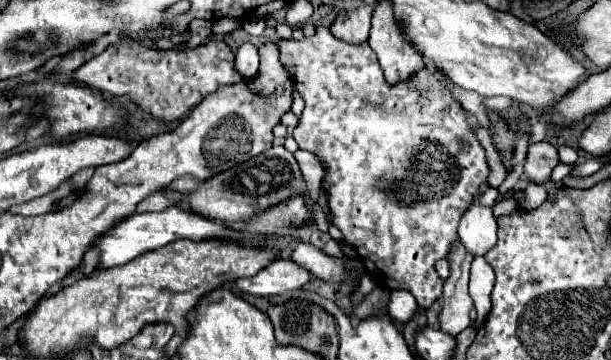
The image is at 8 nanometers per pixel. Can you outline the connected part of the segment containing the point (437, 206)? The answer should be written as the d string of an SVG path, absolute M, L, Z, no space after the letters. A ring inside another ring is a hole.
M316 27L316 33L314 37L302 37L302 39L286 39L286 41L276 41L278 49L280 49L280 63L290 71L294 83L296 83L296 91L302 95L304 99L304 113L302 113L302 119L298 123L298 127L294 129L294 139L298 143L300 149L306 149L306 151L312 151L312 153L318 153L326 163L328 163L328 169L326 169L326 177L324 177L324 185L328 187L328 203L330 203L330 211L332 211L332 221L334 225L344 233L346 237L346 243L350 247L356 249L360 261L364 263L364 267L368 269L368 275L376 281L376 283L382 283L386 285L388 289L406 289L410 291L418 305L422 309L428 309L440 295L442 295L442 279L438 277L438 273L434 273L434 263L442 257L448 255L448 249L452 245L452 239L456 239L456 229L458 229L458 221L460 217L464 215L464 211L468 209L468 205L472 203L474 195L478 193L480 185L486 181L488 177L488 163L486 163L486 153L482 149L482 145L478 143L476 135L472 133L474 127L478 127L478 121L474 115L466 113L452 97L452 93L448 91L448 87L440 81L440 71L436 67L426 67L422 69L422 73L416 73L416 77L412 77L410 81L402 81L400 85L386 85L384 83L384 75L382 75L382 69L378 65L378 59L376 59L376 53L370 49L368 43L362 43L362 45L350 45L350 43L344 43L340 39L336 39L328 27ZM362 95L400 95L400 109L392 109L392 111L386 111L384 107L380 105L372 105L372 103L366 103L362 101L360 97Z

